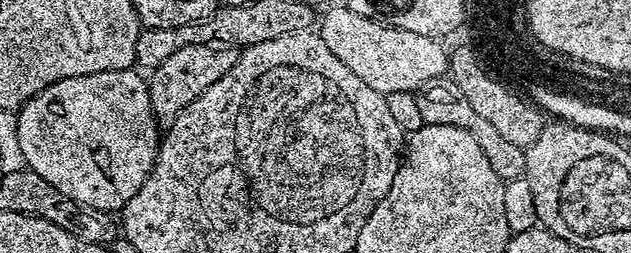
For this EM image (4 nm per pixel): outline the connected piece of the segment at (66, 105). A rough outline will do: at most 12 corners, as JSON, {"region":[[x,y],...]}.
{"region":[[133,67],[67,77],[18,113],[77,201],[123,210],[158,164]]}

